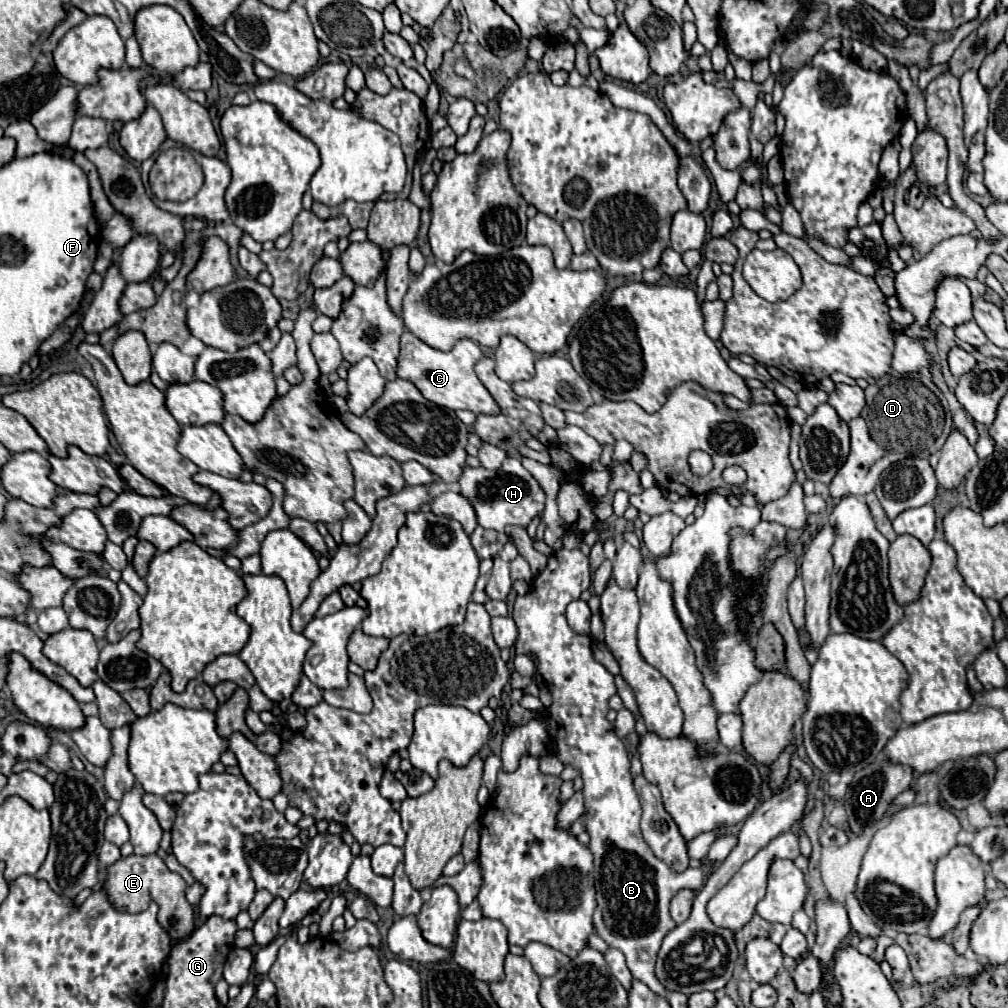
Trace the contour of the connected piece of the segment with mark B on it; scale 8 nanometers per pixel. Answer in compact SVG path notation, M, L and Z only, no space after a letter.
M562 549L558 553L552 553L548 559L548 565L544 571L540 571L528 593L518 595L512 611L512 619L518 627L518 641L514 645L516 653L534 653L538 659L538 671L544 677L550 693L552 693L552 705L546 707L544 711L528 711L524 707L510 707L508 711L508 721L504 725L504 735L508 735L514 727L526 725L532 719L540 719L546 725L548 737L552 741L554 755L564 763L574 769L578 769L582 781L584 781L584 799L586 799L586 811L584 811L584 831L590 835L590 845L588 849L594 855L594 885L596 887L596 911L594 911L594 929L596 935L602 937L610 947L616 947L624 953L626 965L638 981L648 985L654 993L666 995L666 989L658 983L654 975L654 963L658 955L658 947L668 931L676 927L676 923L670 919L668 905L670 899L680 891L680 889L692 889L704 885L704 871L702 869L692 869L688 867L682 873L670 871L670 867L660 861L646 841L642 839L640 833L640 815L642 807L638 801L638 795L632 785L632 773L630 773L630 759L626 753L624 743L620 737L614 733L612 723L606 719L606 713L610 711L608 699L616 695L616 685L614 685L614 675L606 671L604 665L594 661L592 657L592 639L578 635L570 629L566 623L566 607L574 599L580 597L584 589L590 587L590 567L588 567L588 557L580 549Z

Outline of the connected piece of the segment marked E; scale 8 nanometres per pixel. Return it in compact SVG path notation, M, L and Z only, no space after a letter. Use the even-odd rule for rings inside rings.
M156 853L146 855L146 857L130 855L124 859L118 859L114 865L108 867L108 871L110 873L108 873L108 881L106 881L104 889L108 891L110 901L114 903L116 909L128 911L128 913L138 913L138 911L144 911L150 905L150 901L156 902L161 907L163 915L161 925L169 933L172 947L176 947L182 939L188 939L194 933L194 929L196 929L194 927L194 909L184 897L188 883L178 873L170 871L166 867L164 859L160 859ZM154 895L161 896L161 898L155 898Z

